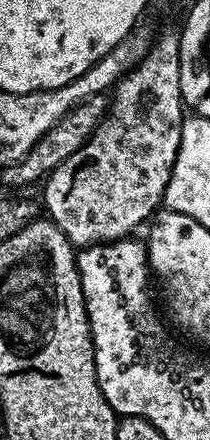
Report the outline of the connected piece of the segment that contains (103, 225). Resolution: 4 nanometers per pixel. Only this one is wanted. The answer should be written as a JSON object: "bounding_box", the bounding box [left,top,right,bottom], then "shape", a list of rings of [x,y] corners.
{"bounding_box":[44,31,186,246],"shape":[[[177,31],[161,33],[145,50],[141,60],[117,80],[111,90],[111,104],[106,115],[97,130],[85,140],[85,145],[63,159],[63,163],[44,178],[46,207],[58,213],[53,214],[58,218],[69,217],[81,209],[82,246],[107,245],[136,234],[133,232],[162,208],[179,151],[181,122],[186,116],[181,100],[181,34]]]}

